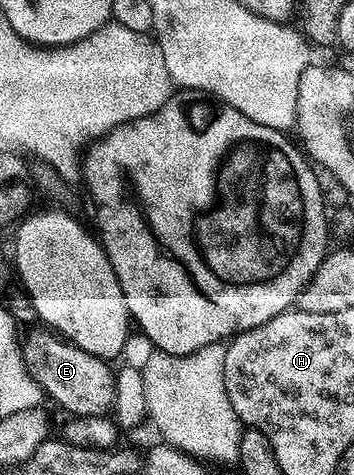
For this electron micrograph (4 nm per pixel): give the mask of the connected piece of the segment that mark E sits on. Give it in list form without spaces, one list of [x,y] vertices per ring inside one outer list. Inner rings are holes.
[[[50,330],[31,331],[26,333],[22,342],[26,365],[31,374],[43,389],[44,396],[52,399],[59,407],[64,407],[68,416],[101,415],[106,416],[115,405],[115,379],[116,372],[111,369],[112,364],[106,359],[98,359],[93,353],[85,353],[85,349],[75,346],[74,343],[52,333]]]

